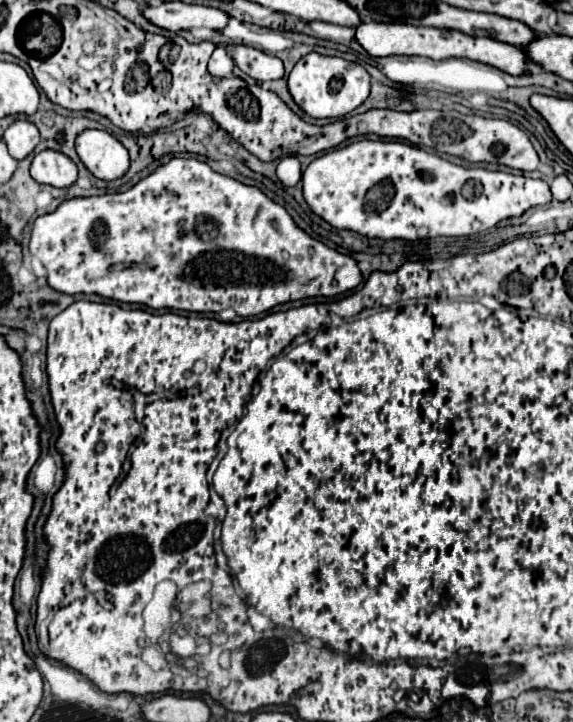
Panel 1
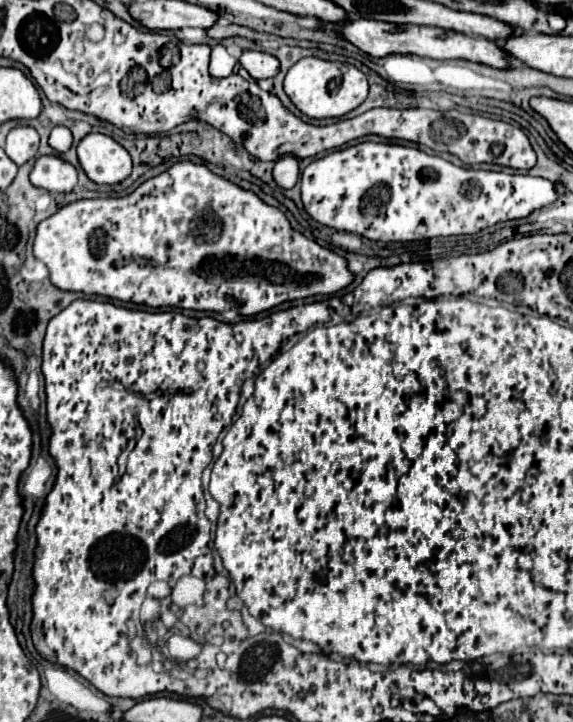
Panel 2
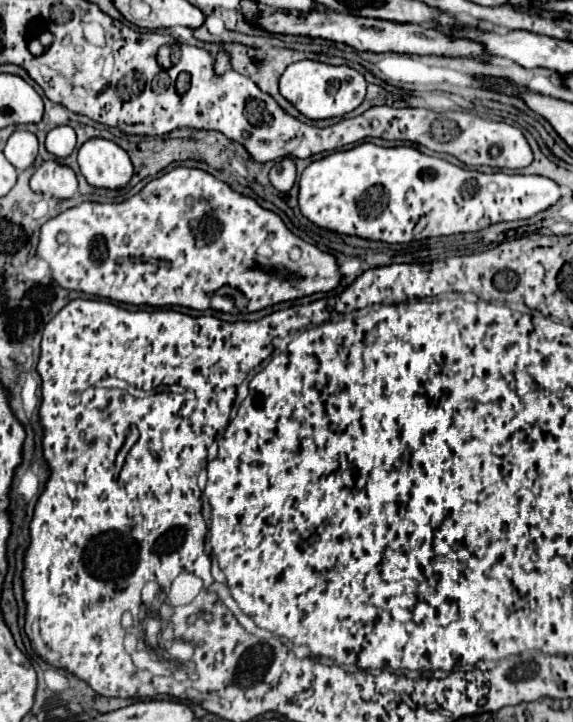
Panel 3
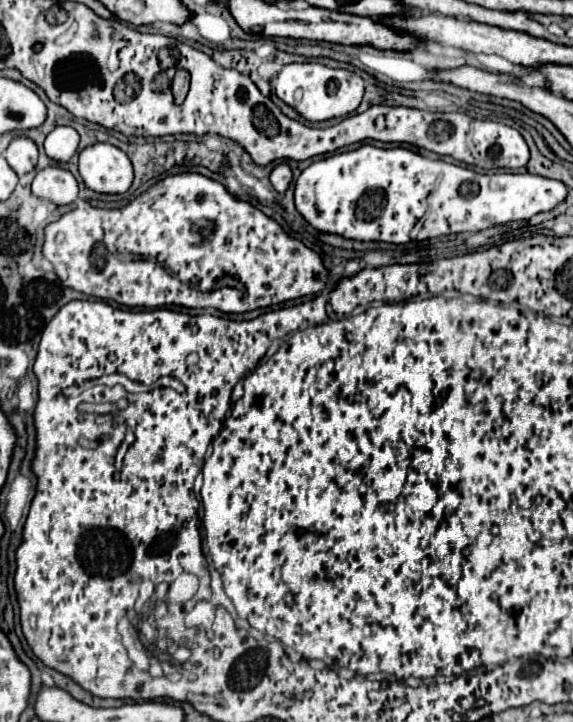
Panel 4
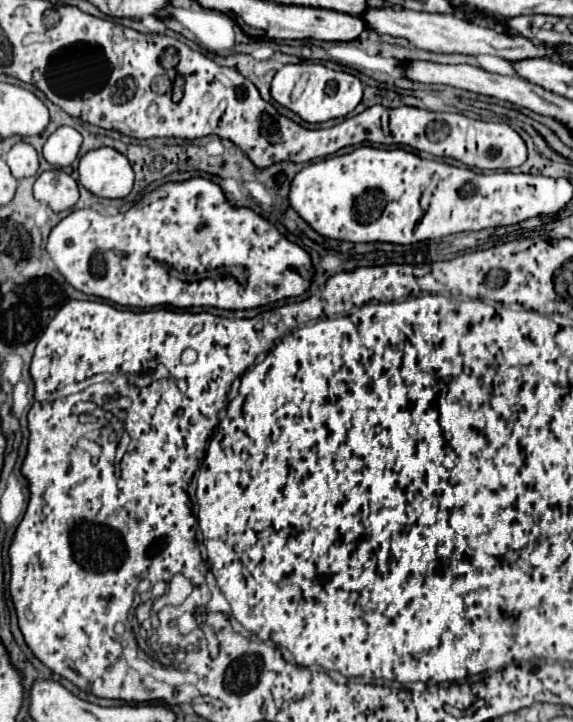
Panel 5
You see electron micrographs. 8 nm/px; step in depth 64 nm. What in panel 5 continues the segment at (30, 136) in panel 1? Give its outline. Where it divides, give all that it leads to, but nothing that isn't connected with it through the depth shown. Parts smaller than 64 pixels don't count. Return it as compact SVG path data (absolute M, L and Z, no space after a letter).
M18 142L6 154L6 164L10 166L16 180L34 176L38 170L38 152L28 142Z

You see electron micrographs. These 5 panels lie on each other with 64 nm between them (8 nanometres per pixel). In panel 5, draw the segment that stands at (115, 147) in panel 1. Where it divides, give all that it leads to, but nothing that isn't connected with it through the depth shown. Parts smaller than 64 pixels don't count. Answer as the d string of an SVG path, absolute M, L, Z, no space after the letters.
M102 146L80 158L80 184L100 198L124 198L134 184L134 172L124 154Z

